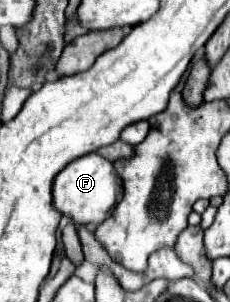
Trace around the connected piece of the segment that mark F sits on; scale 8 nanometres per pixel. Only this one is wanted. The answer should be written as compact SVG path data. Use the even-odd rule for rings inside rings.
M93 151L89 155L83 155L75 161L71 161L53 183L53 203L59 207L63 215L69 215L75 225L89 225L89 223L101 223L107 217L111 217L119 195L123 196L123 187L120 178L115 173L115 167L109 159L105 159L99 151Z

